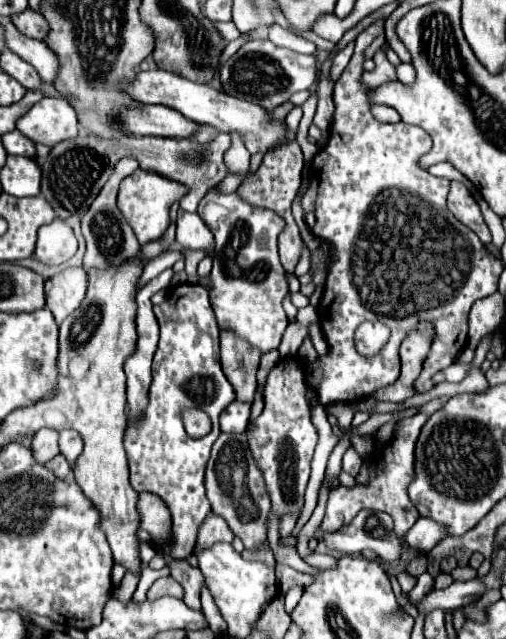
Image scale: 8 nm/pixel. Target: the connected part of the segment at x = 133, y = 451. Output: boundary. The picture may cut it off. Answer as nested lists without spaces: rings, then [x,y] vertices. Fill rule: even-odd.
[[[177,285],[169,297],[153,307],[161,327],[159,347],[153,357],[153,383],[149,389],[149,405],[139,423],[127,427],[125,451],[131,469],[131,485],[137,493],[151,491],[159,495],[171,509],[173,533],[169,545],[159,545],[163,553],[183,559],[193,553],[199,525],[209,515],[211,505],[205,497],[203,477],[209,461],[211,445],[219,437],[219,415],[235,401],[233,385],[219,365],[219,327],[213,319],[209,293],[201,285]],[[183,409],[201,409],[211,421],[213,429],[201,439],[191,439],[185,433],[181,413]]]

